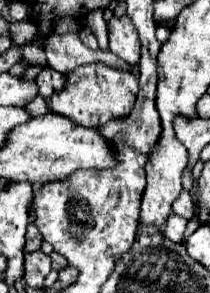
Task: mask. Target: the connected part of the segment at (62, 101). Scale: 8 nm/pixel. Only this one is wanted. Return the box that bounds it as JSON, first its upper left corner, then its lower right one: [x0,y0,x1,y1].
[46,63,138,127]

